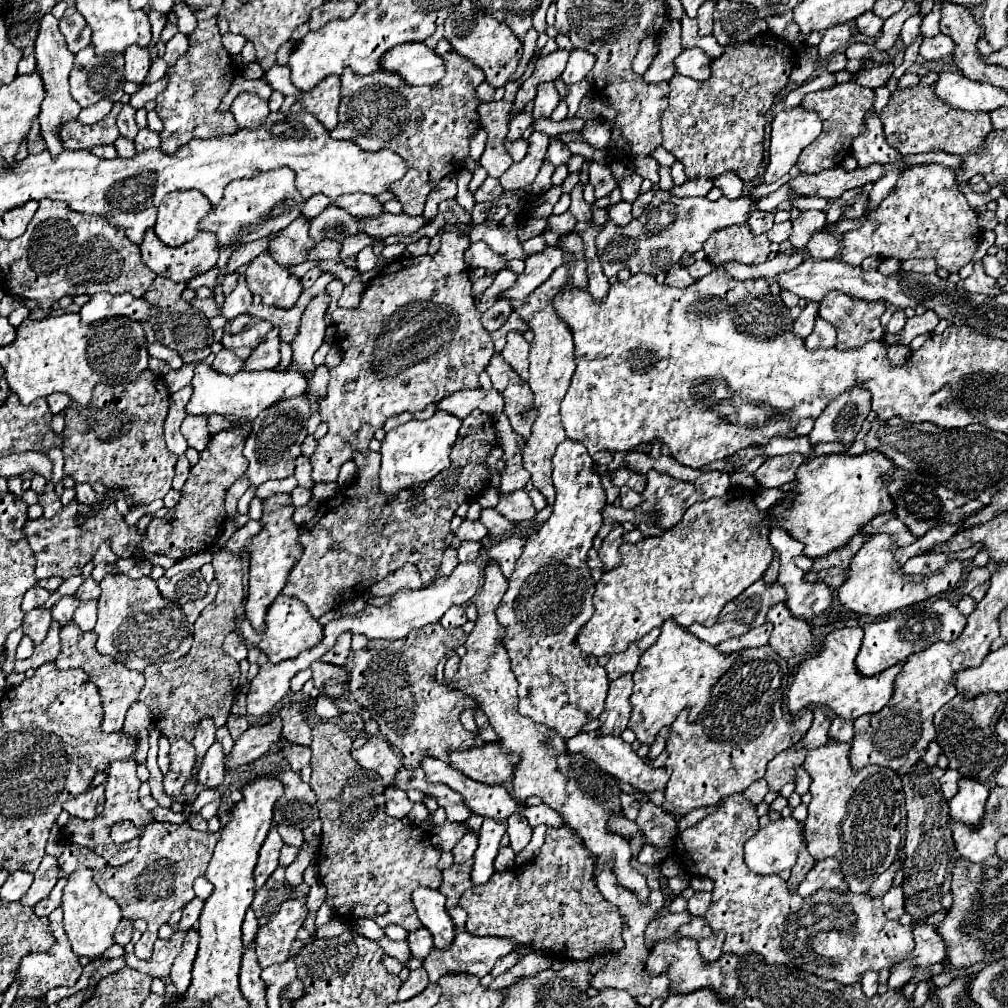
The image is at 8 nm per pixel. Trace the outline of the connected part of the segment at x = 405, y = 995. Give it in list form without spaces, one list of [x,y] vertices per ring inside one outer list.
[[[425,968],[413,970],[413,972],[409,974],[409,980],[407,980],[407,982],[403,982],[403,986],[401,986],[401,990],[399,990],[399,996],[397,996],[397,998],[399,998],[399,1002],[401,1002],[401,1000],[409,1000],[409,998],[413,998],[415,994],[423,992],[427,986],[429,986],[427,970],[425,970]]]

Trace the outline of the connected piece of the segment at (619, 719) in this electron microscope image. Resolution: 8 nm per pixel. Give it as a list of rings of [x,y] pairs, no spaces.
[[[625,674],[611,682],[609,696],[605,700],[605,710],[599,718],[603,724],[601,734],[621,736],[621,732],[627,728],[627,722],[631,718],[631,704],[629,704],[631,688],[633,688],[631,674]]]

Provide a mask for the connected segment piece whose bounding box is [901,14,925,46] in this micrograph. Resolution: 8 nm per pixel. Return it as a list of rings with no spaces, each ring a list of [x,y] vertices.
[[[917,14],[913,18],[909,18],[905,24],[903,24],[903,30],[901,30],[901,40],[905,46],[909,46],[917,36],[919,36],[919,26],[921,26],[921,20],[925,18],[925,14]]]

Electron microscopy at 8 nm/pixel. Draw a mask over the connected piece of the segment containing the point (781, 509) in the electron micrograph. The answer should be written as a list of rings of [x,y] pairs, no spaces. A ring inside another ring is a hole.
[[[867,452],[863,456],[849,454],[827,454],[815,456],[803,462],[797,470],[795,486],[791,494],[783,494],[765,518],[771,528],[783,528],[795,540],[803,542],[803,554],[809,558],[823,556],[839,546],[845,546],[853,534],[877,514],[893,510],[893,502],[887,494],[883,494],[883,486],[889,480],[889,472],[895,466],[887,462],[887,458],[879,452]]]

